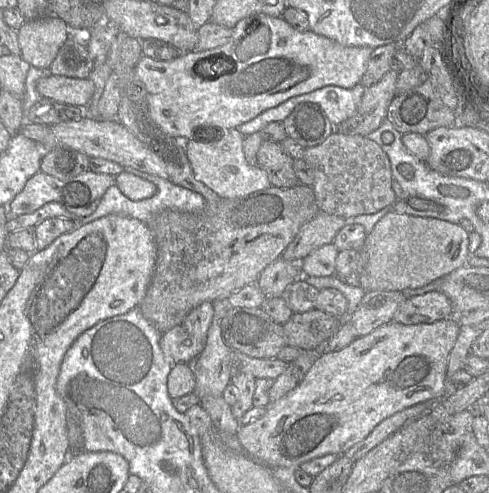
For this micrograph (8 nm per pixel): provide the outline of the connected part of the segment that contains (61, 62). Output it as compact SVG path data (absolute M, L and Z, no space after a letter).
M88 30L72 31L73 35L69 35L47 70L53 75L85 79L94 68L87 45L82 40L88 37Z

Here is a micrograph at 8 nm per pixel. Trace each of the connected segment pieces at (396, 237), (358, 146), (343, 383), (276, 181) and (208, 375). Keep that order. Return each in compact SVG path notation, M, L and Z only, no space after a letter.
M387 213L367 235L367 263L360 276L365 292L417 289L466 265L469 233L459 224L432 217Z
M334 131L320 145L305 148L302 159L313 170L312 188L317 206L324 213L351 219L377 213L397 200L391 185L389 158L376 142L365 136Z
M455 316L444 318L430 324L405 325L391 321L376 328L365 336L357 337L341 350L334 352L323 351L318 355L312 367L305 374L303 380L293 390L289 391L282 398L269 403L266 407L264 416L252 423L240 425L237 431L237 438L251 457L269 468L290 467L299 469L302 463L314 458L322 457L327 454L342 455L353 445L368 436L368 434L370 434L370 432L384 419L415 404L432 399L443 399L453 391L451 390L451 383L448 381L446 372L449 354L455 345L459 332L460 324L458 323L458 317Z
M263 141L256 158L257 165L266 172L271 186L292 188L298 184L293 170L294 159L282 148L280 143Z
M227 299L214 300L212 306L214 315L204 348L195 359L187 363L194 371L196 384L193 392L199 399L223 395L231 381L231 349L224 342L221 330L221 320L231 307L228 306Z

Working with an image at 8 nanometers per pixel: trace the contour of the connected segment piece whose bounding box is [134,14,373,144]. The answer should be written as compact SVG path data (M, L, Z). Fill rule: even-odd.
M254 14L236 24L231 40L223 46L184 52L170 61L158 61L142 56L134 67L134 73L145 86L149 114L153 122L163 132L184 144L196 133L204 133L203 130L224 131L237 128L292 97L325 86L352 88L361 82L372 51L370 47L341 45L310 30L300 32L289 25L282 16ZM217 49L220 49L220 55L213 59L213 74L210 77L198 74L196 67L202 65L199 62L216 53Z

